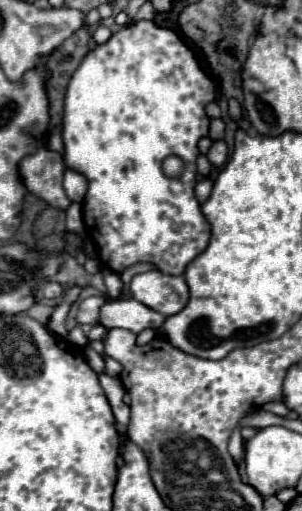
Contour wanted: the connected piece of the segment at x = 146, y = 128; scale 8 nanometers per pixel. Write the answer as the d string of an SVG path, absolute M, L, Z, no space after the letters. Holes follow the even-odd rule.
M136 21L132 23L132 27L126 27L118 33L114 33L104 45L98 45L94 51L90 51L84 61L80 63L80 67L76 69L76 73L72 75L70 83L68 83L68 91L66 91L66 101L64 101L64 127L62 127L62 139L64 139L64 161L68 169L74 169L78 173L82 173L88 179L88 191L86 197L82 201L82 211L84 211L84 225L92 237L92 241L96 241L94 245L98 245L98 253L102 253L102 259L106 263L106 267L114 273L122 273L122 269L134 265L134 263L152 263L156 265L156 269L160 273L170 271L172 275L182 275L186 265L200 255L208 241L210 241L210 225L206 221L206 217L202 215L200 203L194 195L194 185L196 185L196 157L198 157L198 139L208 135L208 125L210 119L204 113L204 107L214 101L216 97L216 85L214 81L200 69L196 55L182 43L182 39L172 31L172 29L162 29L156 27L152 21ZM168 155L178 155L184 161L184 173L178 179L168 179L162 173L162 161Z

